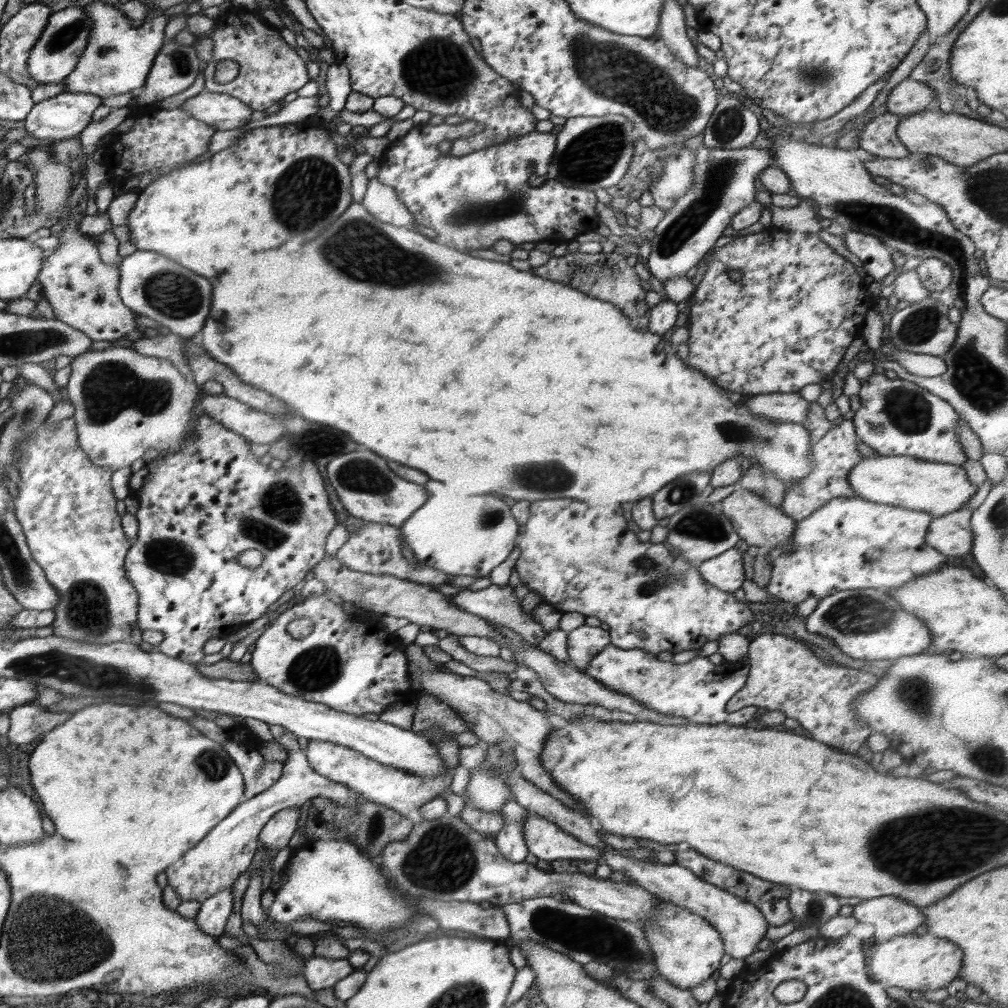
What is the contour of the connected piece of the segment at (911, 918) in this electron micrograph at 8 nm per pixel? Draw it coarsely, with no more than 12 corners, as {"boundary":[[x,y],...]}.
{"boundary":[[896,896],[854,906],[878,943],[924,924],[922,908]]}

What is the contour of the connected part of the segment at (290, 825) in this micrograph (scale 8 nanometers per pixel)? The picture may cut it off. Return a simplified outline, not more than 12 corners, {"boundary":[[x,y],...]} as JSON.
{"boundary":[[300,806],[283,808],[264,825],[259,841],[279,852],[295,836]]}

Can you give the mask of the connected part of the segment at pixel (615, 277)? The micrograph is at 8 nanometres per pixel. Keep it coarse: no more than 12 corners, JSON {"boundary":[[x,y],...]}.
{"boundary":[[614,251],[551,256],[532,269],[610,302],[634,323],[647,285]]}

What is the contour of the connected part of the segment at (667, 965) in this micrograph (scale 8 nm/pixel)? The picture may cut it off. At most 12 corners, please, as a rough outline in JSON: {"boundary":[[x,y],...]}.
{"boundary":[[661,902],[644,924],[656,971],[692,990],[725,950],[708,919]]}

